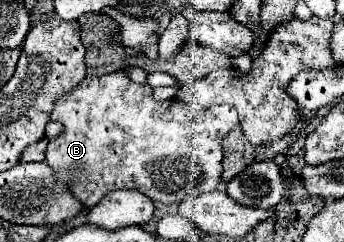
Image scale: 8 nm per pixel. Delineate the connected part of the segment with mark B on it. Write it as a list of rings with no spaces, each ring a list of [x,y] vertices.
[[[124,70],[82,80],[78,88],[54,102],[52,120],[64,124],[64,130],[48,144],[46,162],[62,182],[70,184],[74,196],[86,208],[94,208],[108,192],[122,188],[138,190],[150,200],[162,204],[174,204],[182,200],[182,196],[198,196],[218,190],[222,176],[220,142],[226,132],[238,126],[236,112],[228,104],[194,108],[194,104],[182,104],[178,98],[154,100],[152,86],[134,84]]]

